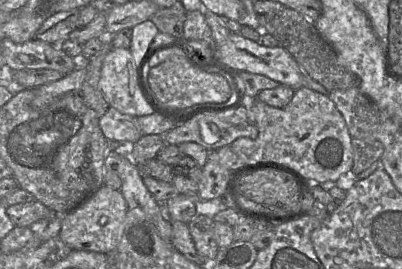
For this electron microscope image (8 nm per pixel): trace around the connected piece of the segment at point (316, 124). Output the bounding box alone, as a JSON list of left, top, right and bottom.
[229,86,351,189]

